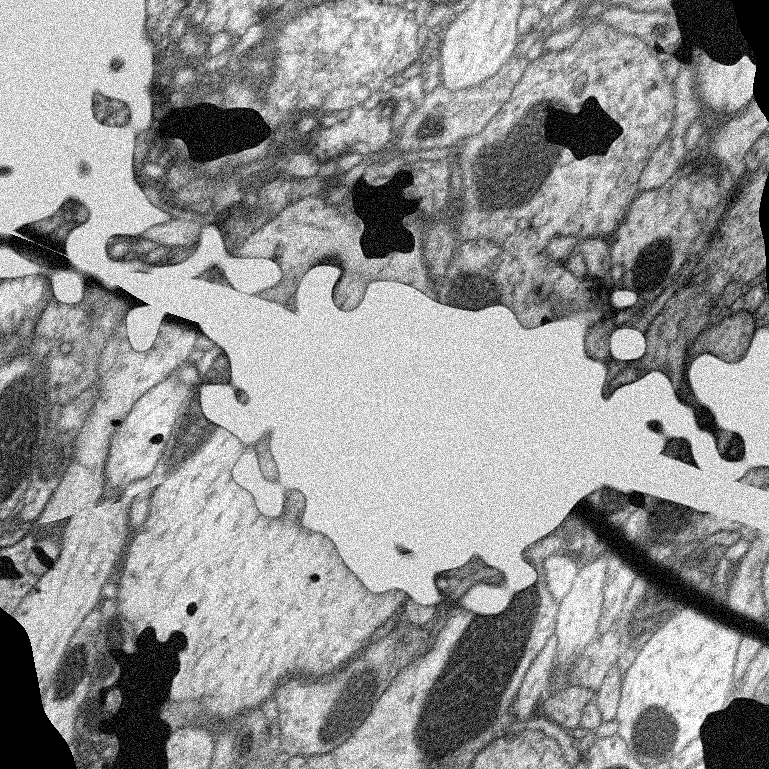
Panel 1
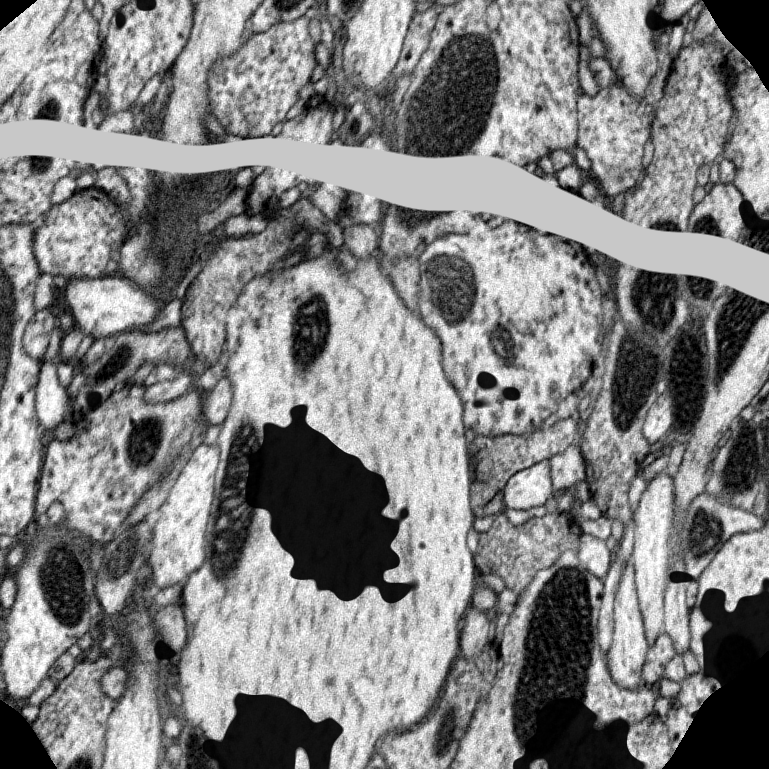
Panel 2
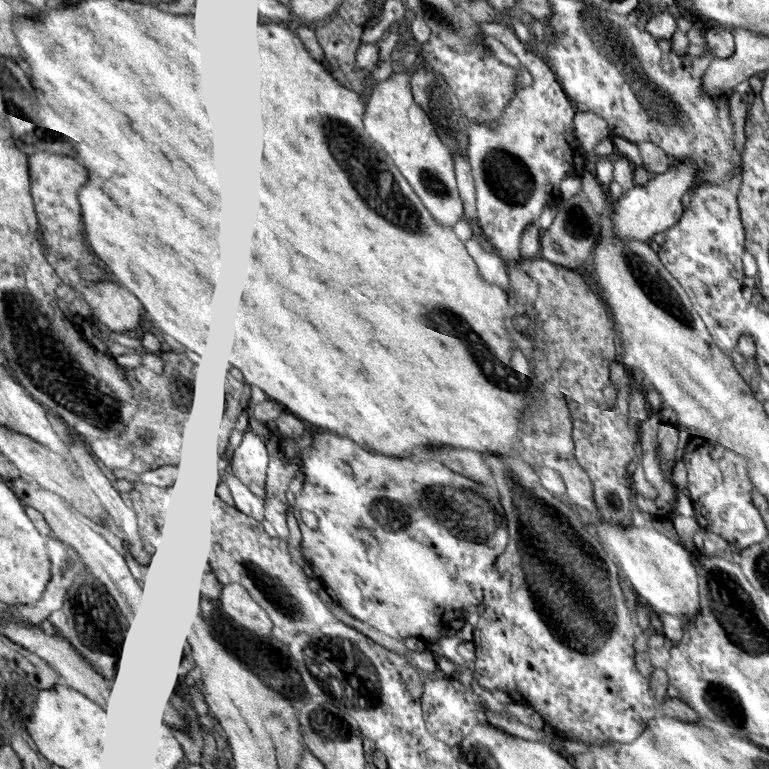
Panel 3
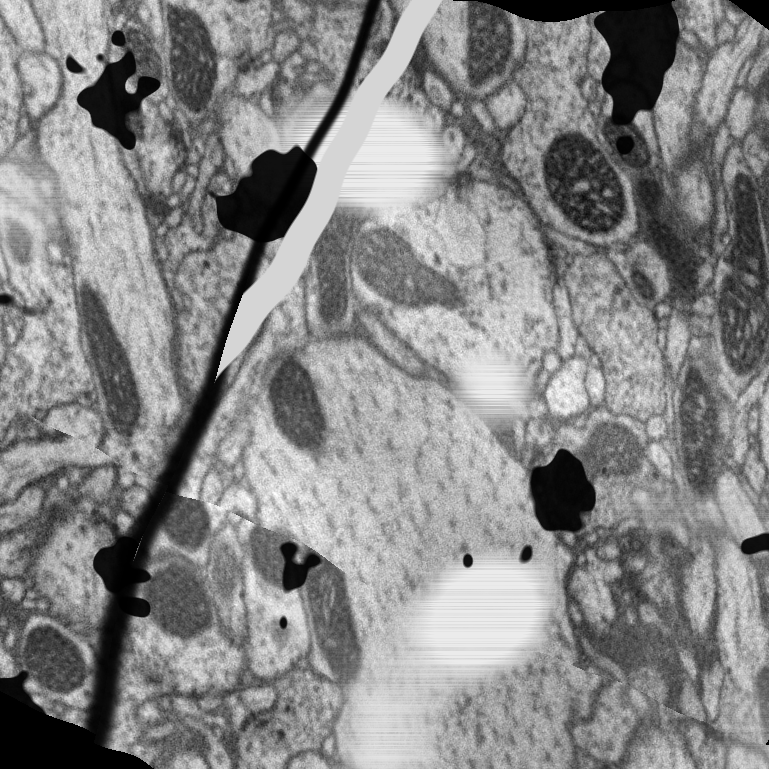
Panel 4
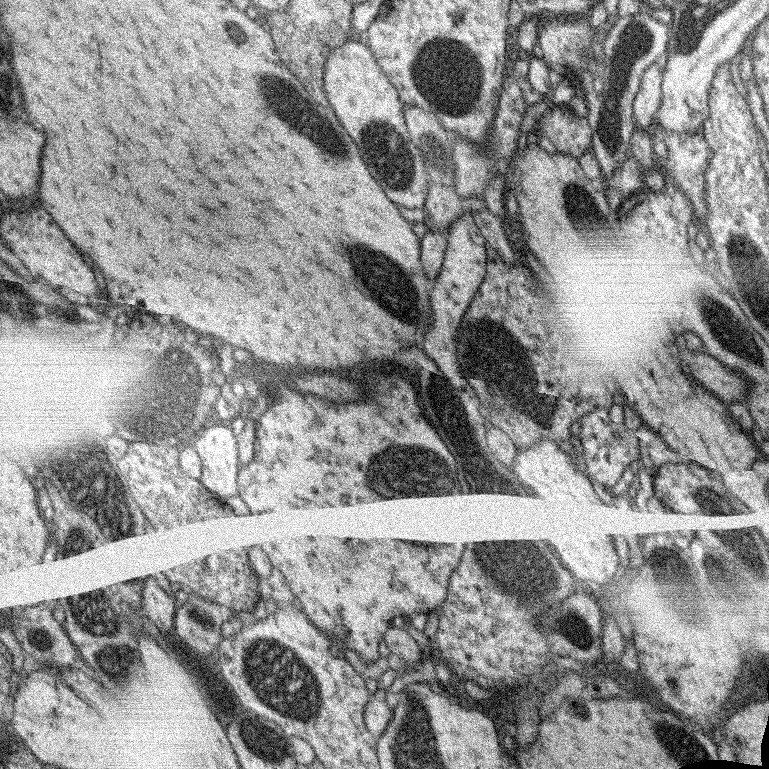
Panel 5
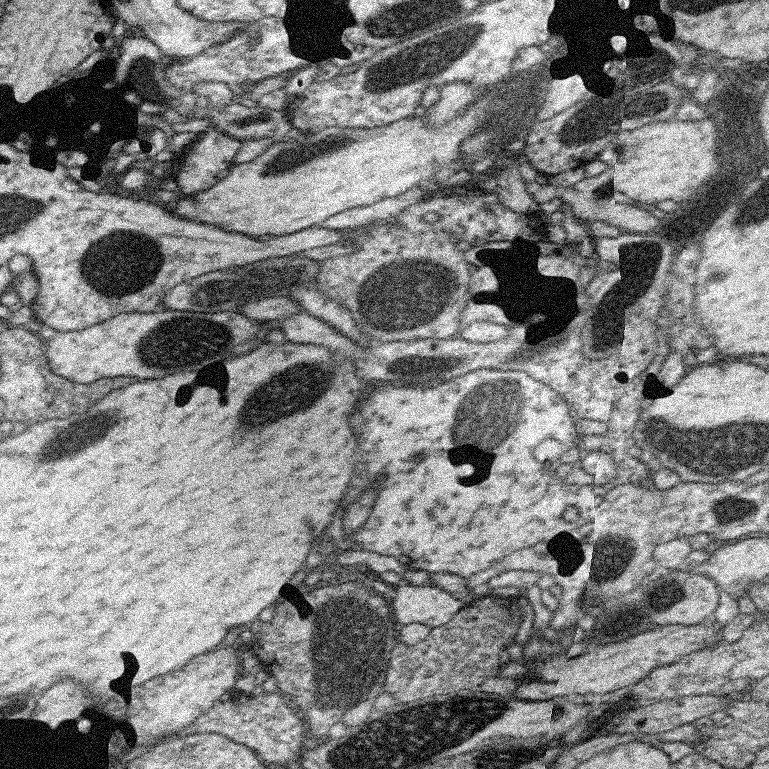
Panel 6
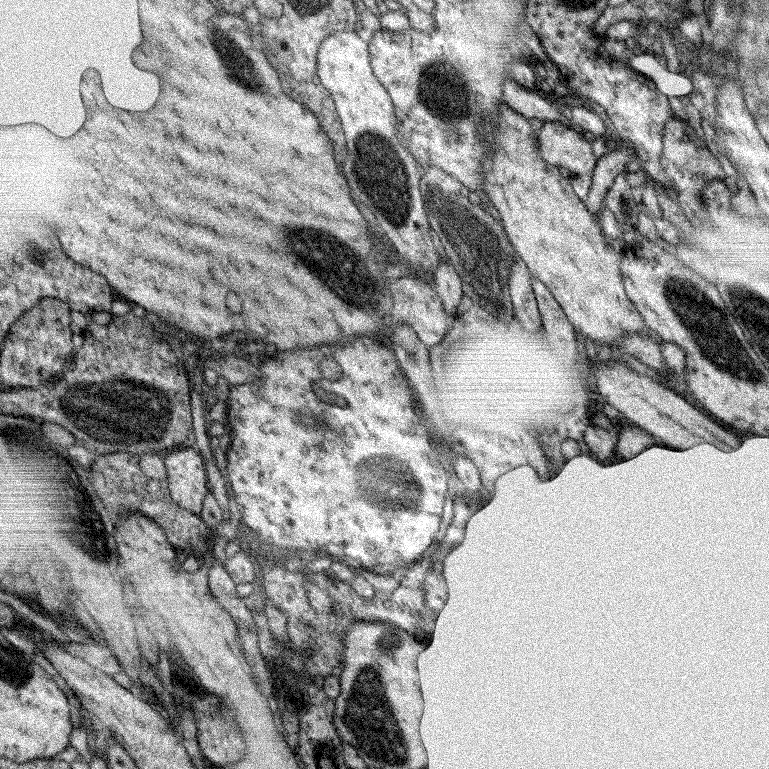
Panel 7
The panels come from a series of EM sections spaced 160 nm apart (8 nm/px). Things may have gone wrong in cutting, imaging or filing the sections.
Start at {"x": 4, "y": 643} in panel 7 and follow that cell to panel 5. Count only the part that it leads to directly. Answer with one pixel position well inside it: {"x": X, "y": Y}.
{"x": 47, "y": 715}

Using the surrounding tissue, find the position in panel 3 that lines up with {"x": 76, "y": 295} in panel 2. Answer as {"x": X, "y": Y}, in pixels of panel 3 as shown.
{"x": 663, "y": 206}

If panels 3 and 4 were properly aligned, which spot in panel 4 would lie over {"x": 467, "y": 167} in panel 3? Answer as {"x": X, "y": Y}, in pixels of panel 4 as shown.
{"x": 215, "y": 541}

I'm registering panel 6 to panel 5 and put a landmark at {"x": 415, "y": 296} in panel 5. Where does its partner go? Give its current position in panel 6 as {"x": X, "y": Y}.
{"x": 336, "y": 343}

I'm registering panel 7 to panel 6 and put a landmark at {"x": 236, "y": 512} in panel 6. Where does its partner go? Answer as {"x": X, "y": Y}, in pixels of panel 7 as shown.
{"x": 241, "y": 270}

